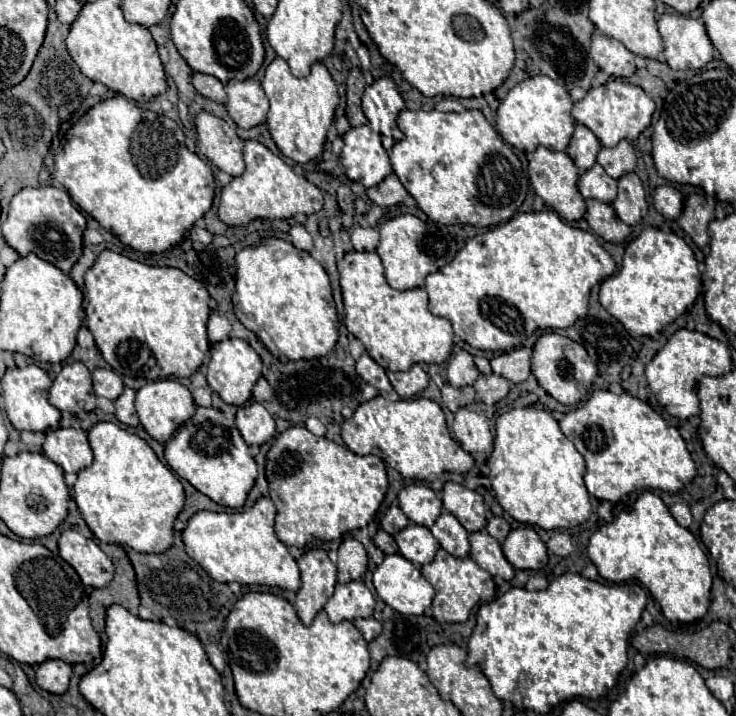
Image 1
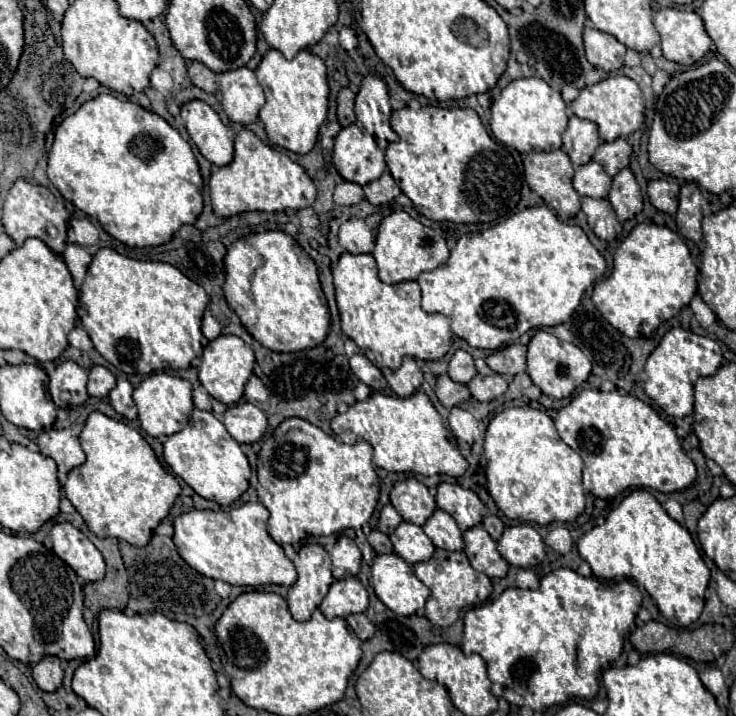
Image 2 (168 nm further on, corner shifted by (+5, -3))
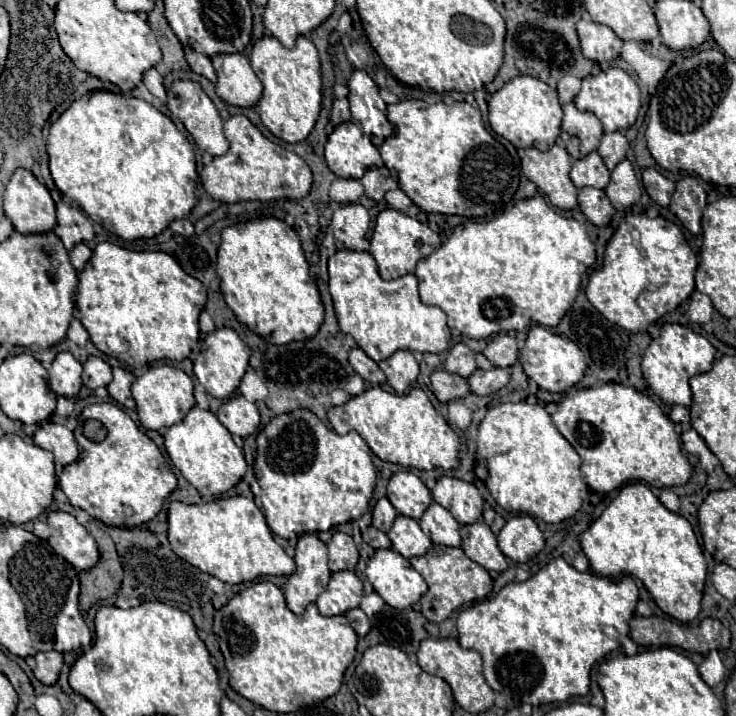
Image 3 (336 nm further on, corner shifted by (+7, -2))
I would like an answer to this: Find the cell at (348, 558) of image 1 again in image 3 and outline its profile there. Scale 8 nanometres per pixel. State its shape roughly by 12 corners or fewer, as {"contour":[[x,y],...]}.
{"contour":[[347,533],[327,543],[329,569],[355,571],[359,553]]}

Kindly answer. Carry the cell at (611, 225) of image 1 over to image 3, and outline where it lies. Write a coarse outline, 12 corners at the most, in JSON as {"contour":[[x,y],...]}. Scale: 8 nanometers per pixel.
{"contour":[[579,189],[579,209],[597,227],[607,227],[615,209],[605,191]]}

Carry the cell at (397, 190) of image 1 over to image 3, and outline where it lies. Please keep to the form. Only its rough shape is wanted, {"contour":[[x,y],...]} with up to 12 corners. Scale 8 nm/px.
{"contour":[[387,167],[371,169],[361,177],[369,199],[383,199],[397,189]]}

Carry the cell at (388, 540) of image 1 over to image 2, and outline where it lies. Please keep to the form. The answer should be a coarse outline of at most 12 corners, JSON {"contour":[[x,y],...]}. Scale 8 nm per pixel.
{"contour":[[379,530],[367,536],[377,554],[393,552],[389,536]]}

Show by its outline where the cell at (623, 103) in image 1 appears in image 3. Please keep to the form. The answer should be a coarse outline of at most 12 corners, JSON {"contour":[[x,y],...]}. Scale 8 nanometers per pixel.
{"contour":[[623,69],[583,79],[575,107],[595,113],[605,133],[625,131],[641,109]]}

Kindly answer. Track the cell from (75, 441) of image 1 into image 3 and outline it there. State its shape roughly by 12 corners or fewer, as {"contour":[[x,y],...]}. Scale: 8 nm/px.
{"contour":[[41,423],[37,447],[55,455],[55,465],[73,463],[79,447],[65,425]]}

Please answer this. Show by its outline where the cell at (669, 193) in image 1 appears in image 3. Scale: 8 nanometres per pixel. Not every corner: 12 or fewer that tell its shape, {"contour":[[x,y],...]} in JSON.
{"contour":[[655,169],[643,171],[649,197],[667,207],[675,183]]}

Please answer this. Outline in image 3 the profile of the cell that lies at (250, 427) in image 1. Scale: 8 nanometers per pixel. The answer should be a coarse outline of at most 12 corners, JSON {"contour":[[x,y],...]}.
{"contour":[[235,395],[217,411],[217,419],[239,437],[261,423],[255,403]]}

